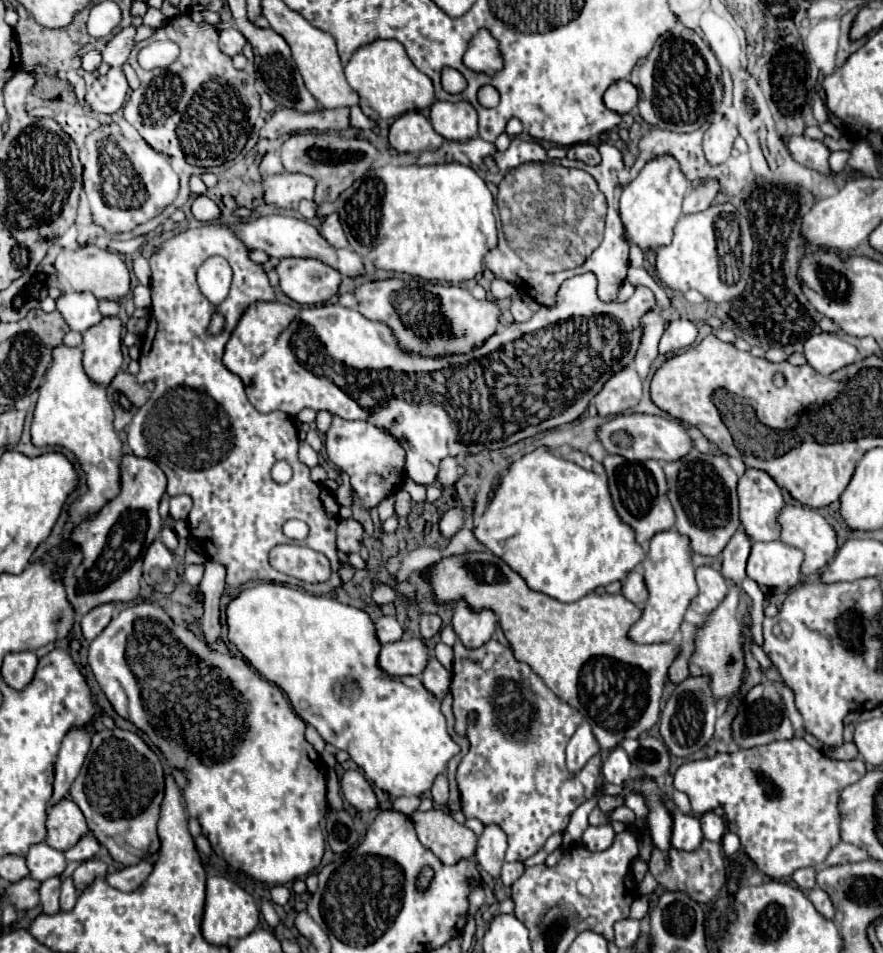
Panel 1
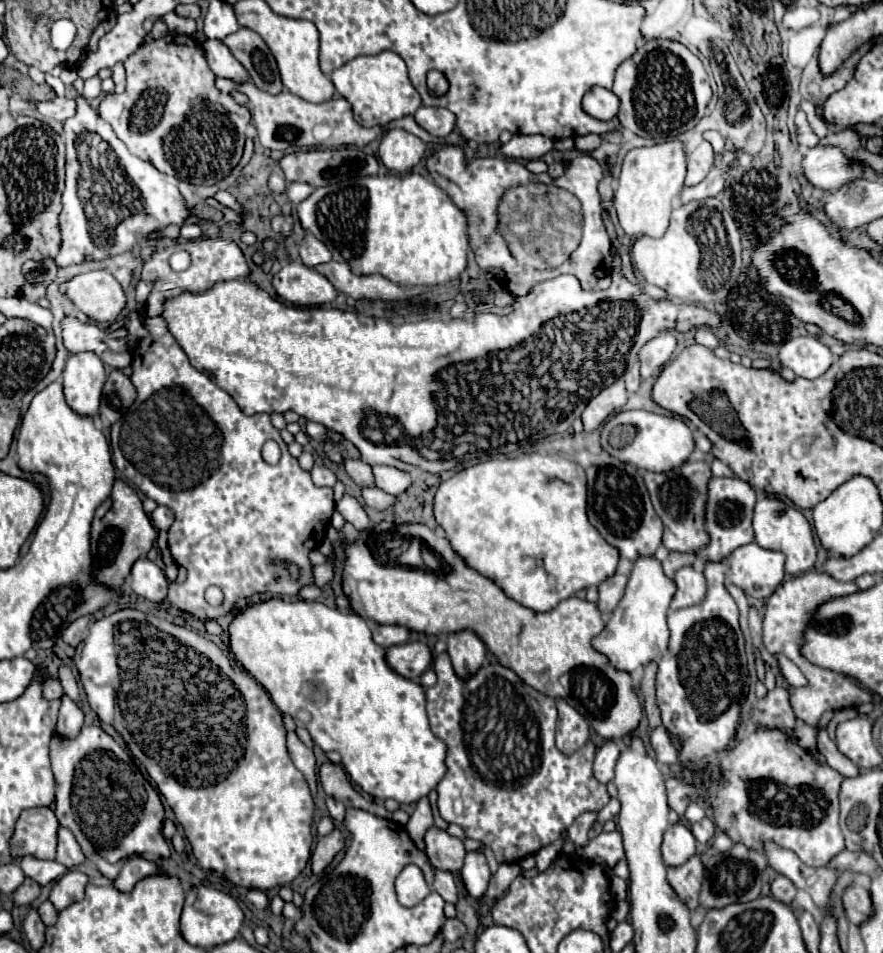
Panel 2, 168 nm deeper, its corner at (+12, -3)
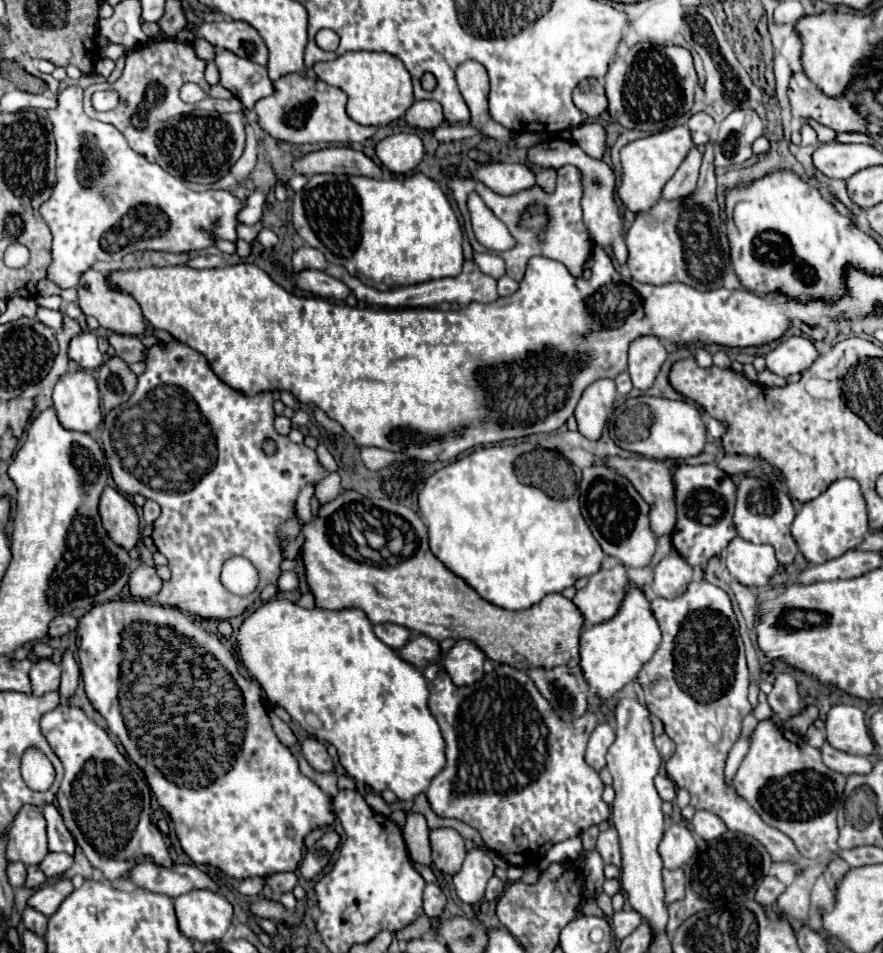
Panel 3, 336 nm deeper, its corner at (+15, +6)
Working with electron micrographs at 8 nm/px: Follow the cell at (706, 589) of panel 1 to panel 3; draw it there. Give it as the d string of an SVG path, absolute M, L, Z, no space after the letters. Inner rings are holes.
M672 552L654 568L652 592L662 598L676 598L688 590L690 580L692 566L678 552Z

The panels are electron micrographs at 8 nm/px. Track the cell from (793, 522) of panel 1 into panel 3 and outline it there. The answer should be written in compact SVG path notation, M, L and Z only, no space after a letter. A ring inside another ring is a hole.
M746 476L738 484L738 498L736 498L736 512L734 512L734 526L738 536L754 544L770 544L776 550L776 558L780 564L792 564L798 556L798 544L790 532L792 520L796 512L792 506L790 496L786 494L786 486L778 480L768 478L754 478Z

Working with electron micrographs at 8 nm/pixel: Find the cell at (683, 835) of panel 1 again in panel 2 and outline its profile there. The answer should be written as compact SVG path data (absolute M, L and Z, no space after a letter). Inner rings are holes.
M681 823L671 825L667 829L663 845L661 845L665 865L667 867L679 867L679 865L687 863L697 853L695 847L697 847L697 841L685 825L681 825Z

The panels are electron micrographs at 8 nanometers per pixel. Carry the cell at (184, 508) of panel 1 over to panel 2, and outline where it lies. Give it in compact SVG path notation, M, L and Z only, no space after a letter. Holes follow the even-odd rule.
M157 507L157 509L151 513L151 523L153 523L157 529L163 529L163 531L167 531L167 529L171 527L173 519L175 519L175 515L173 515L171 509L167 509L167 507Z

